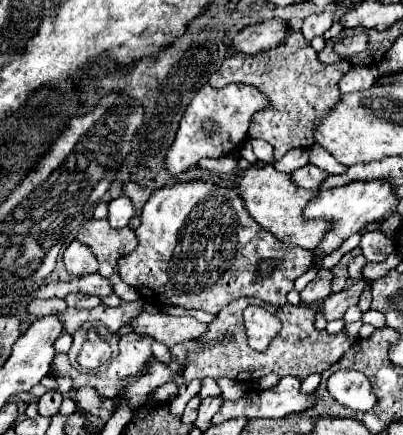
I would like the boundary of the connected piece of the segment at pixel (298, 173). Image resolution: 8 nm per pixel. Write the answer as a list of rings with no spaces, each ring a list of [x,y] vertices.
[[[308,163],[308,165],[304,165],[304,167],[296,169],[296,171],[292,171],[290,177],[292,177],[292,181],[294,181],[298,187],[304,187],[304,189],[312,189],[312,191],[316,191],[318,185],[324,181],[326,171],[322,171],[322,169],[318,169],[316,165]]]

